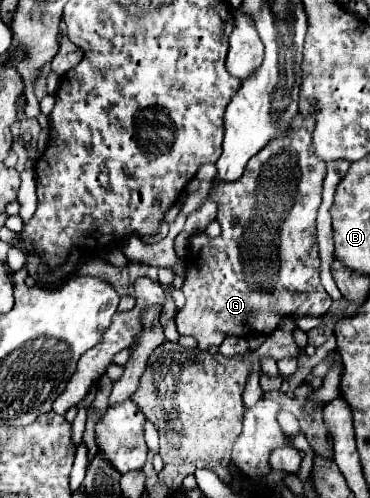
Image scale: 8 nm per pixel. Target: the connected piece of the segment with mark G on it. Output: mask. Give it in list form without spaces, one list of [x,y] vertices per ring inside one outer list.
[[[295,116],[291,132],[269,142],[257,152],[245,166],[245,172],[235,182],[217,182],[211,188],[211,198],[219,204],[217,222],[221,224],[221,236],[209,238],[195,234],[189,238],[187,250],[187,276],[185,276],[185,306],[177,312],[175,324],[181,336],[193,336],[199,350],[221,346],[229,336],[251,338],[253,334],[271,334],[279,322],[281,312],[275,308],[283,304],[283,298],[293,296],[293,314],[321,316],[331,306],[329,294],[319,282],[319,258],[315,242],[315,218],[321,206],[321,188],[325,164],[311,150],[311,130],[315,122],[311,118]]]

